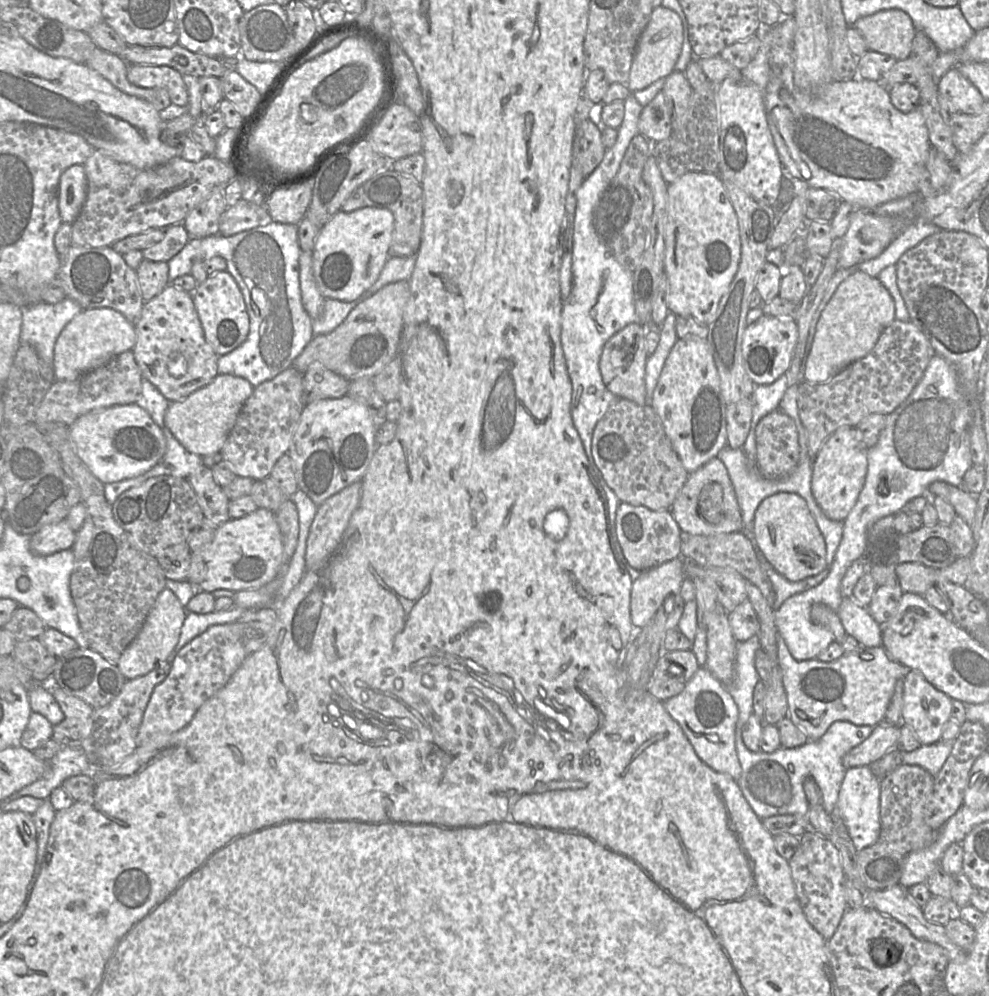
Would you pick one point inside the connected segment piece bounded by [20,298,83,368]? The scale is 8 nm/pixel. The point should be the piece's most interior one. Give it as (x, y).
(42, 323)

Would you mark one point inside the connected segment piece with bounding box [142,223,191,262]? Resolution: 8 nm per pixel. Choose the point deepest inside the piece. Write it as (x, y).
(176, 236)

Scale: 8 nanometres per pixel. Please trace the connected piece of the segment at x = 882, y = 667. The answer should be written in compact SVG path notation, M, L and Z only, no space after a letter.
M779 634L777 664L787 696L788 717L804 732L809 742L818 741L835 721L866 726L880 724L897 681L911 671L893 660L882 646L860 647L860 650L845 653L831 662L817 659L796 661Z

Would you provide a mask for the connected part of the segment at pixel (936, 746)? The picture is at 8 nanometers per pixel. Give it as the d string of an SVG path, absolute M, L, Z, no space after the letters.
M940 740L931 745L920 745L911 752L900 752L901 763L920 766L934 777L949 757L953 743L954 741Z

